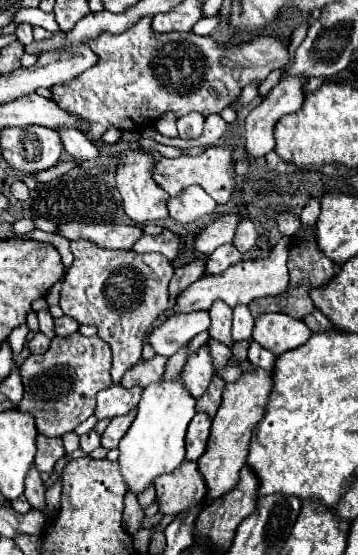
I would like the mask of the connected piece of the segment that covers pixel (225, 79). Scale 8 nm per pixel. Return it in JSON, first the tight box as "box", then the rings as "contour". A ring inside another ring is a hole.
{"box":[51,17,289,141],"contour":[[[151,17],[139,19],[135,25],[119,35],[104,32],[96,41],[88,43],[91,50],[98,56],[99,61],[83,71],[81,75],[73,77],[67,83],[55,85],[51,89],[51,99],[67,113],[83,119],[89,123],[85,137],[89,141],[97,141],[109,127],[117,127],[123,131],[143,131],[151,123],[155,123],[161,115],[173,113],[177,119],[189,115],[193,111],[209,117],[209,113],[221,113],[229,107],[241,89],[255,81],[265,79],[271,71],[281,69],[289,63],[289,45],[277,37],[253,37],[247,43],[223,47],[211,37],[195,35],[193,31],[187,33],[155,33],[151,29]]]}

